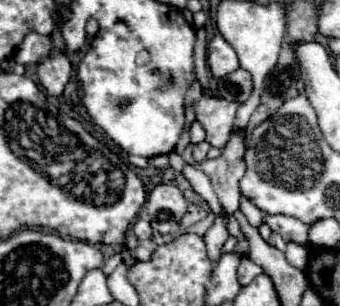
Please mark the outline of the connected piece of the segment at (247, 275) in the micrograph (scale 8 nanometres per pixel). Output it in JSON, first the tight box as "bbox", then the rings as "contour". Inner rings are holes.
{"bbox":[237,256,263,286],"contour":[[[247,256],[241,258],[239,262],[239,268],[237,268],[237,276],[239,276],[239,284],[241,286],[247,286],[255,276],[259,276],[263,272],[261,266],[257,266],[255,262],[251,262]]]}

